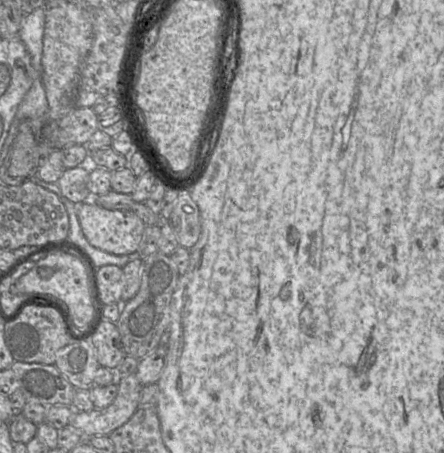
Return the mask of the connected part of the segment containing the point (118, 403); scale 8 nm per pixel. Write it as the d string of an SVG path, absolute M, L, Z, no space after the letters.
M135 373L117 378L116 384L118 393L109 406L75 413L69 425L89 437L108 436L124 425L138 409L144 385L139 382Z

